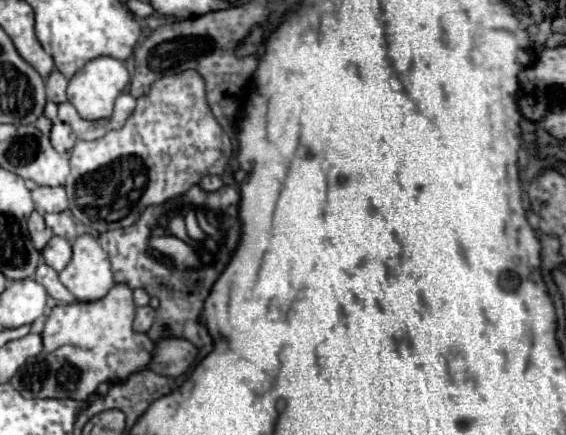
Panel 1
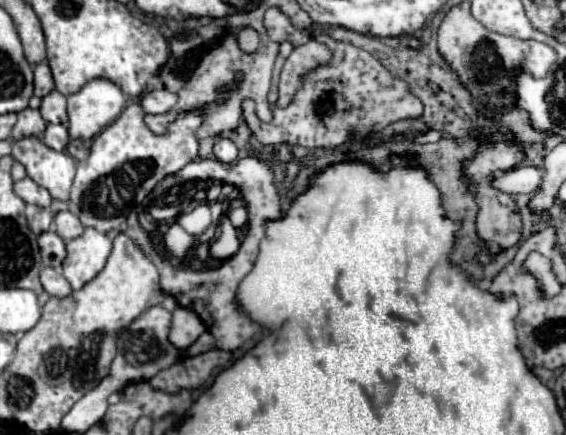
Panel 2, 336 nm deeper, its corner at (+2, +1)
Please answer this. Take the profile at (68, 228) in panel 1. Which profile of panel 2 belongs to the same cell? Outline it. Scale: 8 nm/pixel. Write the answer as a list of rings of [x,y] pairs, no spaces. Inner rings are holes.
[[[58,212],[58,214],[54,216],[54,222],[56,222],[56,234],[58,234],[62,240],[78,238],[78,236],[84,232],[82,222],[80,222],[72,212]]]

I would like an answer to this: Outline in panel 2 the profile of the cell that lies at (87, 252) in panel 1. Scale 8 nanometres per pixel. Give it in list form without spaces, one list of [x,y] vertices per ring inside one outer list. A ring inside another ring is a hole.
[[[86,228],[82,236],[66,244],[66,260],[62,264],[64,278],[74,290],[88,284],[106,264],[112,250],[112,240],[98,230]]]

